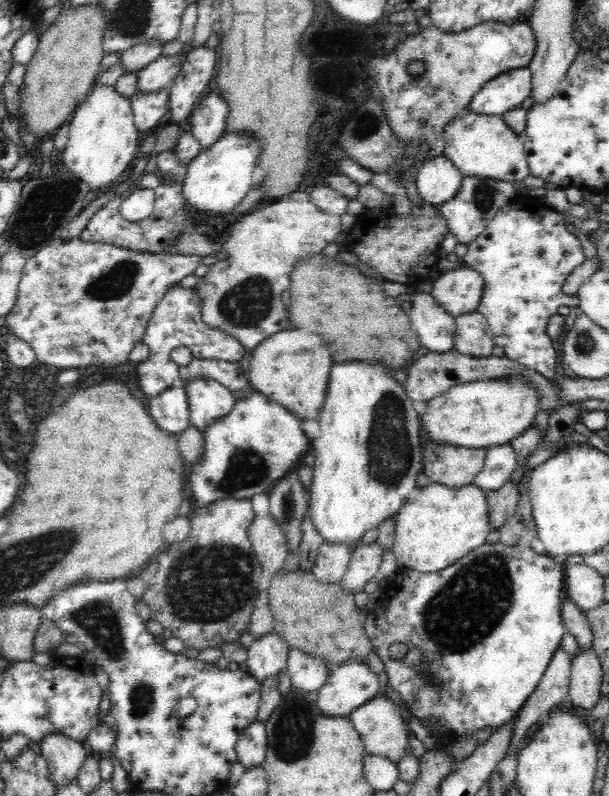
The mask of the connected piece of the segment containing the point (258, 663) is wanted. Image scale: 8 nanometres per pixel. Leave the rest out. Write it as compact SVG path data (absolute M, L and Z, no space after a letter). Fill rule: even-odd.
M276 631L256 637L251 645L244 667L259 683L285 668L290 647Z

